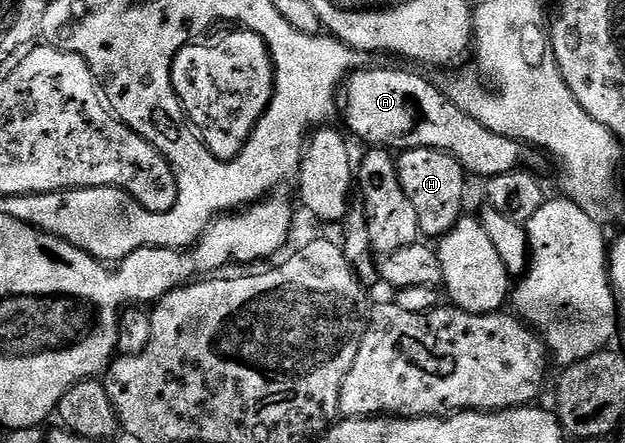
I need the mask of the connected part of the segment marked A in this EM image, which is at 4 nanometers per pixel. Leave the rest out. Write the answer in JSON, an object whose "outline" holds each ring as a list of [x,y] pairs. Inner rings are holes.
{"outline":[[[360,67],[358,70],[352,71],[351,75],[347,77],[345,83],[341,88],[341,120],[347,123],[346,131],[350,133],[352,137],[356,136],[359,140],[364,140],[365,143],[371,144],[367,146],[378,146],[383,150],[406,150],[408,148],[432,148],[433,150],[441,150],[447,152],[453,158],[457,158],[457,162],[461,162],[463,171],[470,174],[472,177],[475,176],[491,176],[487,178],[498,178],[506,176],[507,173],[516,171],[520,167],[519,160],[524,160],[526,167],[531,170],[535,170],[535,167],[539,164],[540,153],[535,150],[528,150],[520,141],[509,138],[508,136],[502,136],[497,134],[493,130],[489,130],[485,126],[481,126],[481,122],[477,122],[477,118],[473,118],[469,114],[465,114],[465,110],[461,110],[461,106],[457,106],[447,96],[446,91],[442,87],[439,88],[435,84],[430,84],[423,76],[418,76],[415,72],[406,72],[403,68],[363,68]]]}

